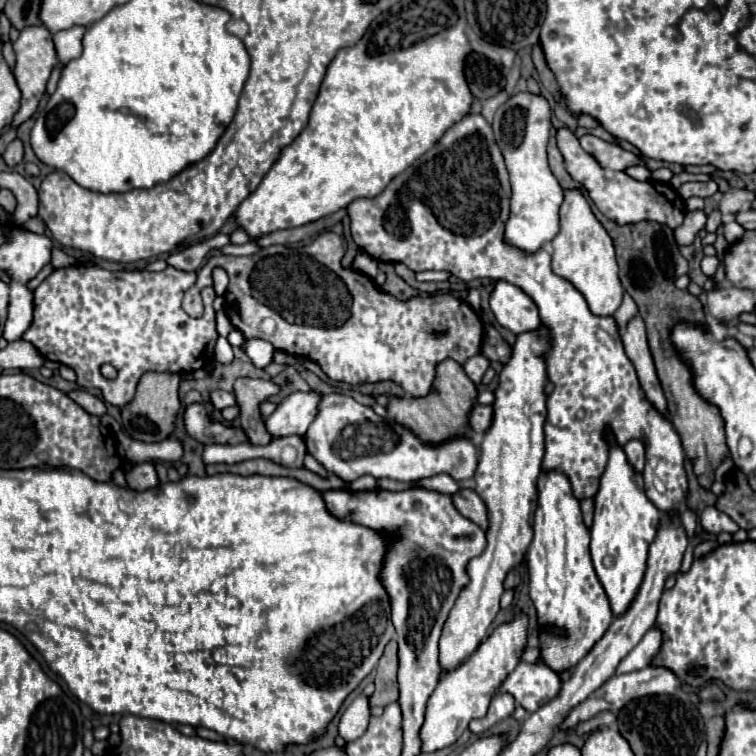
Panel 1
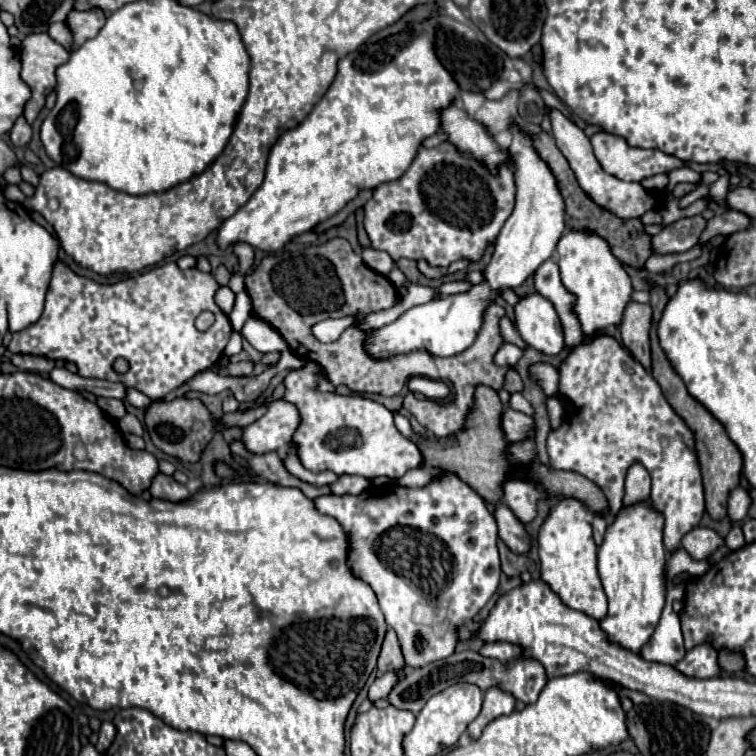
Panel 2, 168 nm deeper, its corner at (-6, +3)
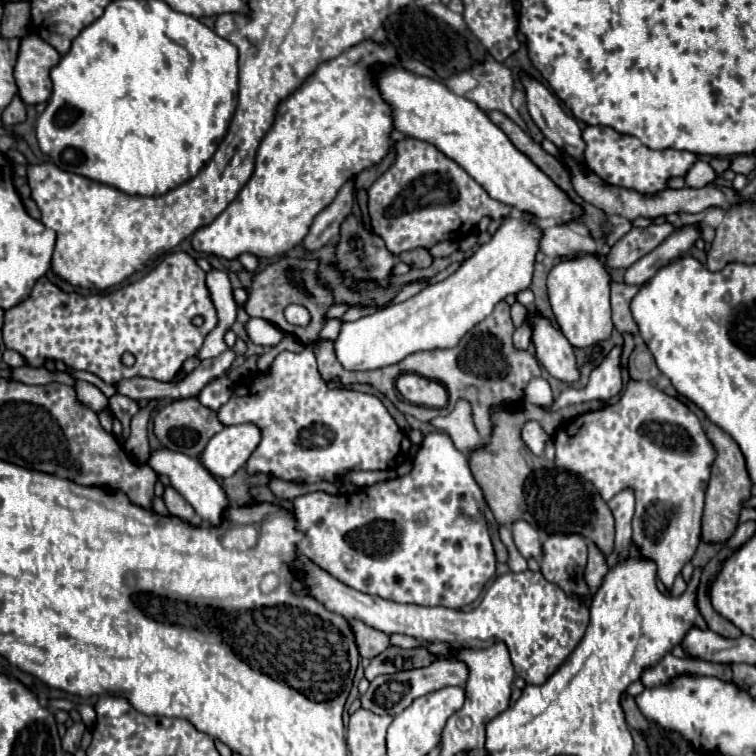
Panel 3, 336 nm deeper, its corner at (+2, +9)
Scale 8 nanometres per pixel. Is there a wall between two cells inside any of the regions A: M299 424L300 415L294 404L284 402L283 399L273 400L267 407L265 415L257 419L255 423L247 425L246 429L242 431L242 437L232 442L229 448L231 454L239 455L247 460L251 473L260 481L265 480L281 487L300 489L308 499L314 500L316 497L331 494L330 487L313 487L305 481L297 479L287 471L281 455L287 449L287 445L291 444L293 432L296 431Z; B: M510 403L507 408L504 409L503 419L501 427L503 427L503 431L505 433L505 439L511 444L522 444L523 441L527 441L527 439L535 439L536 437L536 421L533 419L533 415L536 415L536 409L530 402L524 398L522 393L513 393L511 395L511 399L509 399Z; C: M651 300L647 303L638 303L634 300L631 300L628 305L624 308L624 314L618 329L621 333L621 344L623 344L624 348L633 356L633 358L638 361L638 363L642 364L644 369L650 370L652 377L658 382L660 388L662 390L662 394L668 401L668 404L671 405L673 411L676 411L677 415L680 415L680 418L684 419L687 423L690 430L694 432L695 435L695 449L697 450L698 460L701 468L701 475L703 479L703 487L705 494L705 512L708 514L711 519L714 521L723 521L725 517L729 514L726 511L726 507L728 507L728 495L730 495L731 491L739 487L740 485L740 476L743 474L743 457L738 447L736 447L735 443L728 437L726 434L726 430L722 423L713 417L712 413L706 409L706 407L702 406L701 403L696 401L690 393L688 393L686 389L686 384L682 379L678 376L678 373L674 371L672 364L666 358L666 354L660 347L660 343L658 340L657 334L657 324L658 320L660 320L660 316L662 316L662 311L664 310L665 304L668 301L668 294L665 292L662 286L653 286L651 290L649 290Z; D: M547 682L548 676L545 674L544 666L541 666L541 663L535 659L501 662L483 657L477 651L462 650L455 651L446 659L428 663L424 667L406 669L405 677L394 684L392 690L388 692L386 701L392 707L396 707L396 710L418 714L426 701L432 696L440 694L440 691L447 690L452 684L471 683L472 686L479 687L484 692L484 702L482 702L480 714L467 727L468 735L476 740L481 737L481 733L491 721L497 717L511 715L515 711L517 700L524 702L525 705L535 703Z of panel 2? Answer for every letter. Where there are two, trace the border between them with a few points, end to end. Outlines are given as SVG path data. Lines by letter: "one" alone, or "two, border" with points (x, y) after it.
A: two, border (238, 440), (249, 453), (259, 454), (277, 451), (280, 454)
B: two, border (508, 407), (520, 410), (532, 416)
C: two, border (649, 302), (648, 304), (652, 310), (648, 336), (650, 369)
D: two, border (484, 693), (491, 686), (499, 686), (503, 690), (508, 691), (516, 700)

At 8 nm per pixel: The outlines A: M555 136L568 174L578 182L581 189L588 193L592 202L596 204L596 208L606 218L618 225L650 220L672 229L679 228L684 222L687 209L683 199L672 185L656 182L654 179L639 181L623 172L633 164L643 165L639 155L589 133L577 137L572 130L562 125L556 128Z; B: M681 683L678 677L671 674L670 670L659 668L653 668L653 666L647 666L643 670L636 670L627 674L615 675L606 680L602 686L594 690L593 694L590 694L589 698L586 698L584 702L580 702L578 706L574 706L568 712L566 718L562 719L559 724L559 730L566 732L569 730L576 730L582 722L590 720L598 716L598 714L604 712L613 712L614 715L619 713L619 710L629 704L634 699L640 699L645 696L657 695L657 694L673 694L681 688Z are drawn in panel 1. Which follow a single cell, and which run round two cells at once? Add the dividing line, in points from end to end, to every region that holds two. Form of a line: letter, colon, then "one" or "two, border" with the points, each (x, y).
A: two, border (579, 137), (578, 142), (582, 148), (602, 166), (622, 171)
B: one

